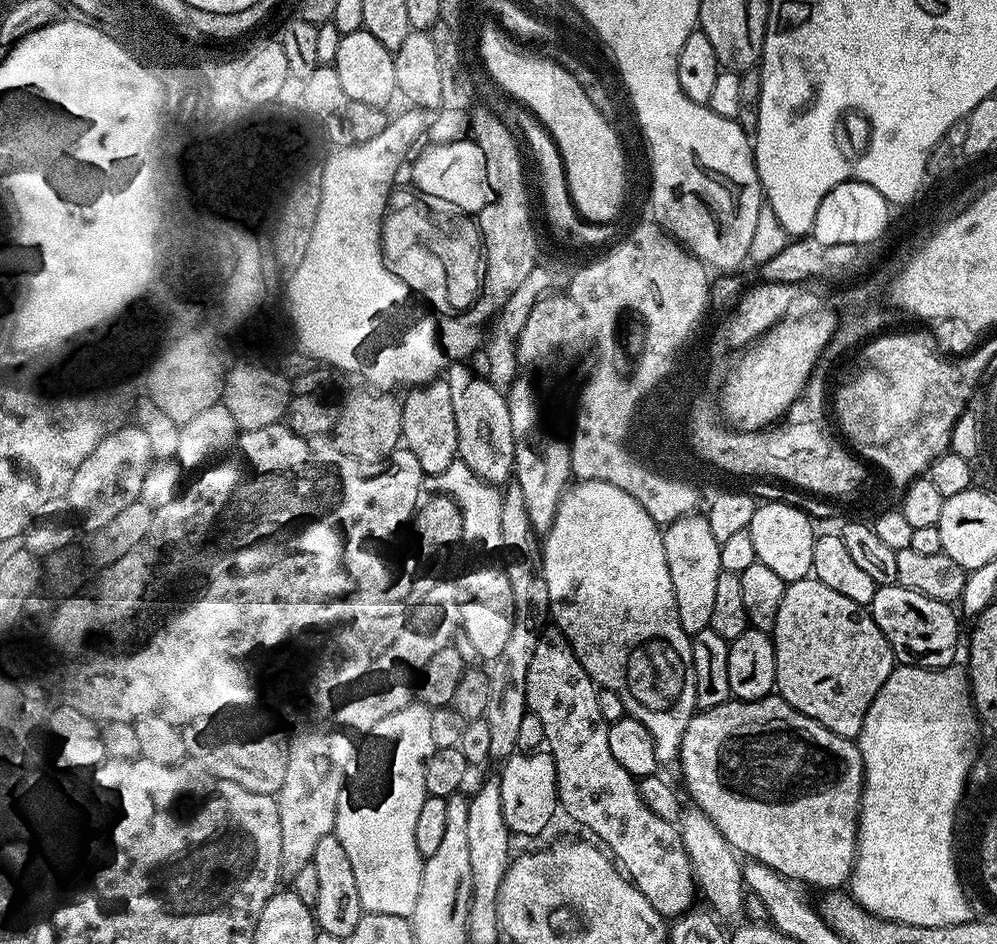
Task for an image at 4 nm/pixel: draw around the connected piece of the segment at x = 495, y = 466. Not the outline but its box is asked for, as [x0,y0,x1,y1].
[446,362,516,485]

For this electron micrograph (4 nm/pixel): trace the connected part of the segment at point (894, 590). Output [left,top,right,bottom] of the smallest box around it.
[870,584,960,668]

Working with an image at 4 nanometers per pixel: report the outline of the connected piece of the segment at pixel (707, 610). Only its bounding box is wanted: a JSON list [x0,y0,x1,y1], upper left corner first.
[663,514,720,637]

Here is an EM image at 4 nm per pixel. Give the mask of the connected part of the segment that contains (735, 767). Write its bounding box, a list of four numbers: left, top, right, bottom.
[678,694,864,890]

